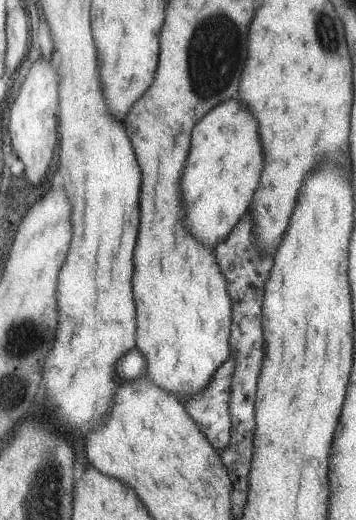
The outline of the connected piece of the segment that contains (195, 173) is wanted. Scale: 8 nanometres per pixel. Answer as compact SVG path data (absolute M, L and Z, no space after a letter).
M236 100L222 102L196 126L196 134L192 134L192 158L188 158L184 182L180 182L184 210L188 210L184 224L192 230L192 236L200 238L204 246L218 246L251 208L260 172L262 150L256 120Z

